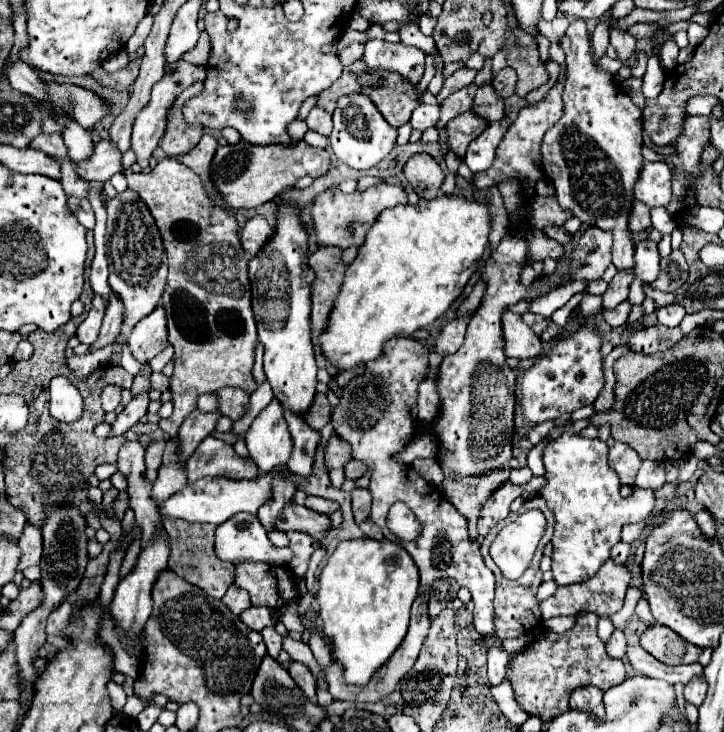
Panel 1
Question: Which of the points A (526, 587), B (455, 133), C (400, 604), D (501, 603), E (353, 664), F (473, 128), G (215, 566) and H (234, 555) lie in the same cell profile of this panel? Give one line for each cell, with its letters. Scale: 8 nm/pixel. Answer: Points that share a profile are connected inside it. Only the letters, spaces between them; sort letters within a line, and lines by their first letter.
A D
B F
C E
G
H

